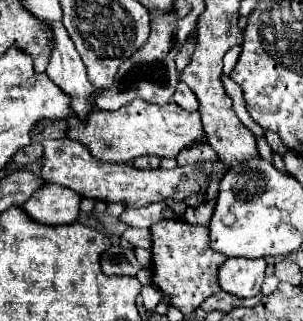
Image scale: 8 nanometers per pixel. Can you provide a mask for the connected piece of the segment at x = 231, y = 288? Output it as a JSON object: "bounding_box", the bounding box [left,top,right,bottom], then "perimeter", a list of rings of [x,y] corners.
{"bounding_box":[219,259,265,297],"perimeter":[[[225,259],[219,265],[221,291],[237,297],[255,297],[265,277],[265,259]]]}

